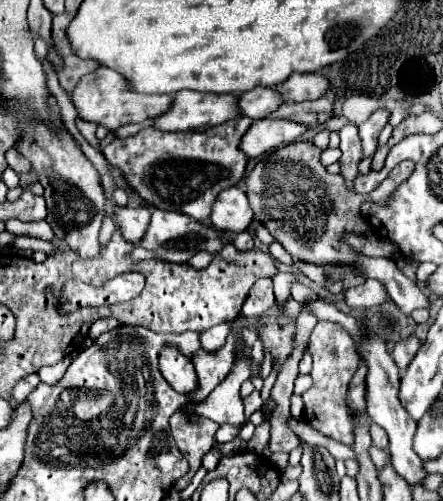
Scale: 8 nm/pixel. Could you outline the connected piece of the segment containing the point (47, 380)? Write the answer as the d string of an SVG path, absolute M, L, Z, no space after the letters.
M66 356L64 360L60 360L58 364L54 364L54 366L46 366L46 368L42 368L38 374L40 374L40 380L44 382L44 384L50 384L50 386L54 386L56 382L60 382L60 378L64 376L64 372L66 372L66 368L70 366L70 358Z

